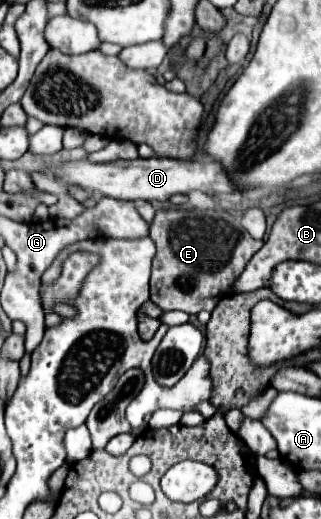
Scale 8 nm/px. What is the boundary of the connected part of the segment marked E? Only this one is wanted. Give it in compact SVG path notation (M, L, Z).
M156 210L156 218L150 226L150 238L156 244L156 256L152 260L152 296L150 300L162 310L182 310L198 314L200 310L214 310L218 300L230 294L234 282L244 272L250 258L262 248L264 242L252 240L238 218L222 210Z

